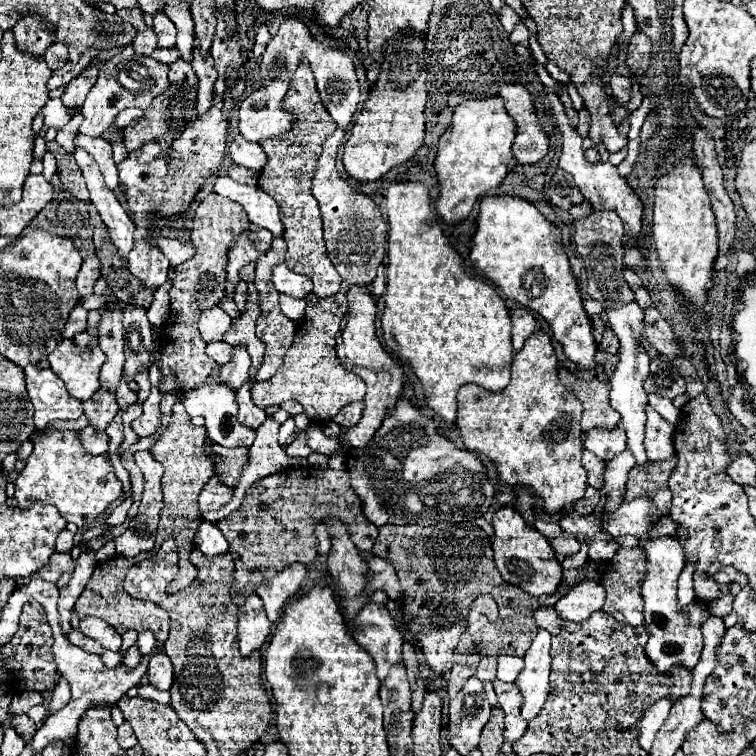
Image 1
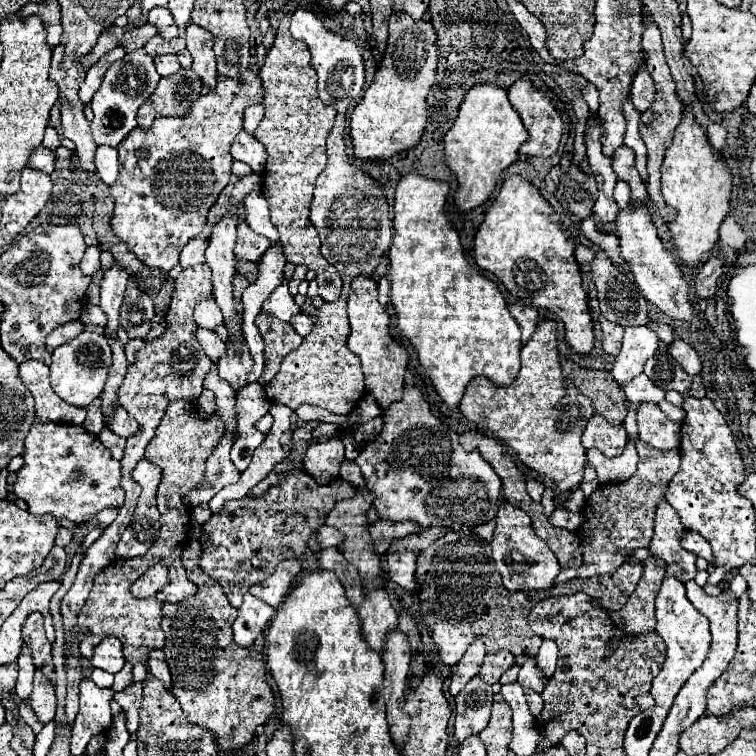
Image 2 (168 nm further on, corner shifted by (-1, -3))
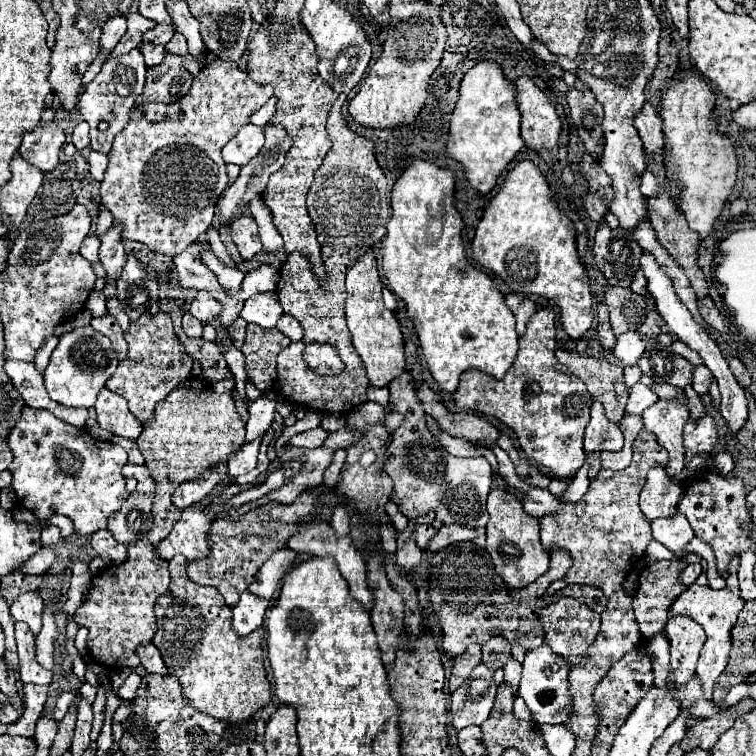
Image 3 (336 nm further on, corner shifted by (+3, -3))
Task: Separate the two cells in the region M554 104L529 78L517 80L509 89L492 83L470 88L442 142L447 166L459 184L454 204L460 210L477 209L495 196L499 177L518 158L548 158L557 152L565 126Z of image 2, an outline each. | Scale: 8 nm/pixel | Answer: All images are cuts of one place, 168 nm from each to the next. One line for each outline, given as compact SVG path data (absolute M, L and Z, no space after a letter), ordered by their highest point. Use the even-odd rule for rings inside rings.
M521 78L514 82L508 89L508 97L513 110L519 114L523 125L528 132L528 138L519 147L519 159L526 159L537 156L538 158L548 158L553 156L558 147L564 132L564 123L559 115L559 111L555 107L555 102L547 97L545 93L541 93L536 86L530 82L529 78Z
M492 83L472 86L459 105L458 116L442 142L447 166L459 184L454 204L460 210L477 209L495 196L499 177L518 160L519 147L527 138L525 125L511 107L508 89Z

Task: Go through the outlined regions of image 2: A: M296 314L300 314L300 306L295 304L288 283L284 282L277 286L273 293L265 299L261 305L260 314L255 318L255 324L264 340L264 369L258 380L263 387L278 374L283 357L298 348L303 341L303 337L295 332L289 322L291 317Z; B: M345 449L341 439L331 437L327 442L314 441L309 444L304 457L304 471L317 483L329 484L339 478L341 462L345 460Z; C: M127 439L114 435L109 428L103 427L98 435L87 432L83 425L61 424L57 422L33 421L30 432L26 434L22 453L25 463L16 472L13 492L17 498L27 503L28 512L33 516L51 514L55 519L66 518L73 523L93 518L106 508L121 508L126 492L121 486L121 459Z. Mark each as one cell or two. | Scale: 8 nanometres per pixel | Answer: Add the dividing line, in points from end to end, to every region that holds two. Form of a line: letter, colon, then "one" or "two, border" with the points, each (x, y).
A: two, border (260, 313), (264, 312), (288, 322)
B: one
C: two, border (98, 435), (98, 439), (111, 455), (119, 461)

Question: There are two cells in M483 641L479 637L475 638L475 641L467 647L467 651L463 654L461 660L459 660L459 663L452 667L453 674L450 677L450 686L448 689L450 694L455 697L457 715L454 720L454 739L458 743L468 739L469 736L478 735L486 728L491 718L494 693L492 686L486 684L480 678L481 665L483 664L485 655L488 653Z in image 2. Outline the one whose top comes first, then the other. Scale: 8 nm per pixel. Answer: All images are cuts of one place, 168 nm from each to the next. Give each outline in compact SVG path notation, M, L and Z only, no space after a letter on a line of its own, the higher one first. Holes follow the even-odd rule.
M479 637L475 638L475 641L467 647L467 651L459 663L452 667L453 674L450 677L450 686L448 687L452 696L457 696L469 680L480 675L481 665L488 653L483 641Z
M480 675L473 677L455 697L457 715L454 722L454 739L458 743L469 736L478 735L491 718L494 693Z

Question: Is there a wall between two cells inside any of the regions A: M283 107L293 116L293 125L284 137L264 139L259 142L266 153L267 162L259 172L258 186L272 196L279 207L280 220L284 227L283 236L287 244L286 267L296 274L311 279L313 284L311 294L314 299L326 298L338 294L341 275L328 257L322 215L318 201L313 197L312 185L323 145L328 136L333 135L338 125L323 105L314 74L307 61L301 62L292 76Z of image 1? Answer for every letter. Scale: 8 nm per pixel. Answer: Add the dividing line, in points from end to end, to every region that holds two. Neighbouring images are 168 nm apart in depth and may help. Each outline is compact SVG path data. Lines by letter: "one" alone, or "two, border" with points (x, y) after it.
A: one

